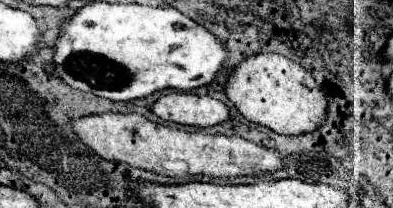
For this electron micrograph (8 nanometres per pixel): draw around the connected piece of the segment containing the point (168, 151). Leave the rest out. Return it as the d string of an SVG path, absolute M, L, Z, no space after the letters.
M99 113L73 119L71 123L79 141L91 147L107 161L127 163L145 171L155 171L171 177L205 175L205 177L241 177L261 171L275 171L283 167L281 153L259 147L241 137L209 135L201 131L181 131L157 125L139 113Z

